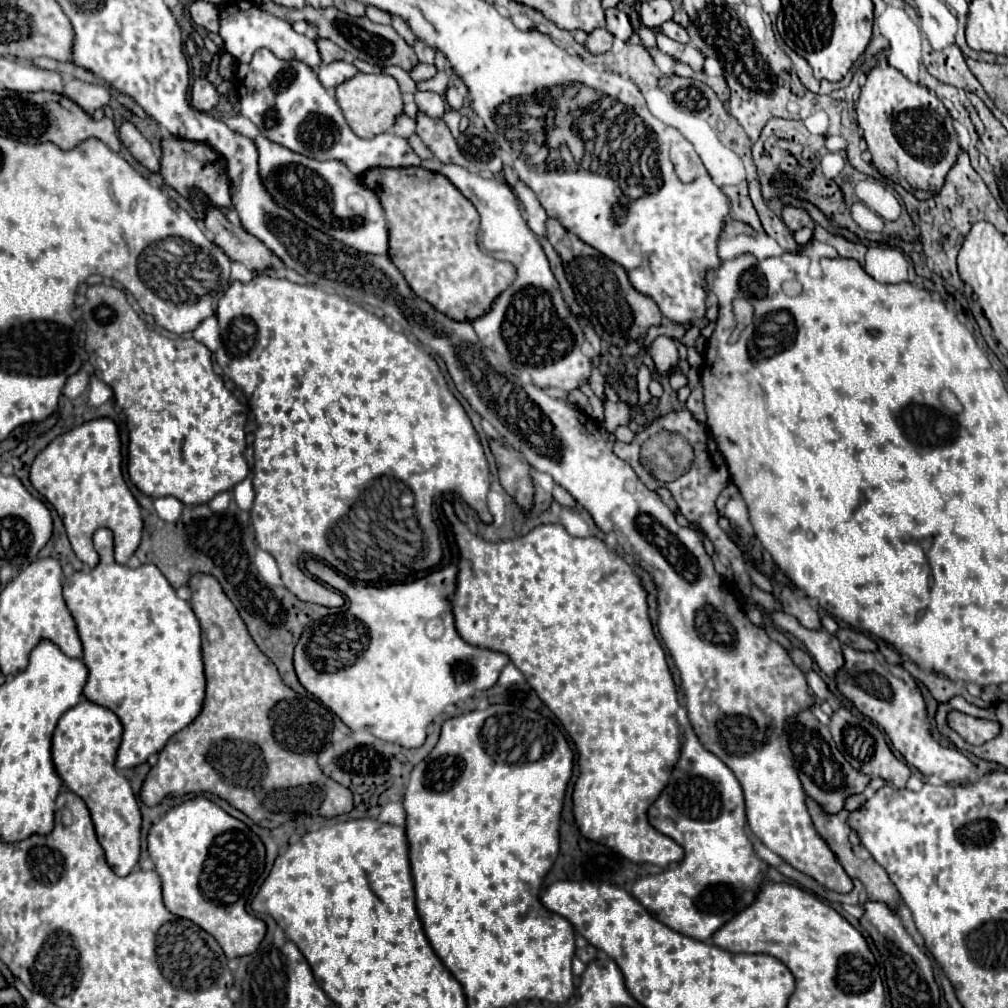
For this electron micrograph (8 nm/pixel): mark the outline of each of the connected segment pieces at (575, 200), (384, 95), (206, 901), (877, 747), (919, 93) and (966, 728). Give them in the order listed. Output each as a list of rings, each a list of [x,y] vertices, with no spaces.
[[[521,155],[513,157],[511,167],[537,195],[549,217],[555,217],[569,233],[573,231],[583,243],[595,247],[605,257],[621,265],[627,271],[631,285],[639,293],[651,297],[667,319],[675,323],[689,323],[693,319],[705,317],[705,273],[721,265],[717,255],[717,239],[723,227],[723,217],[729,213],[727,197],[707,173],[699,175],[691,183],[667,183],[667,209],[659,209],[665,207],[663,195],[659,199],[659,185],[655,189],[655,197],[643,195],[639,199],[629,199],[621,187],[617,187],[617,183],[605,175],[589,175],[589,171],[573,171],[573,175],[565,175],[565,171],[545,171],[545,175],[541,175],[533,171],[533,167],[529,167]]]
[[[357,73],[353,79],[341,83],[335,89],[335,99],[339,103],[339,107],[343,109],[343,115],[349,123],[349,127],[363,139],[371,139],[379,133],[389,131],[397,117],[403,113],[403,95],[399,91],[399,85],[393,77],[389,75],[367,75],[367,73]]]
[[[193,797],[169,809],[159,823],[151,825],[147,851],[163,883],[165,907],[173,915],[209,931],[221,943],[227,959],[251,955],[259,947],[265,923],[251,917],[245,905],[249,895],[259,889],[265,869],[265,847],[245,823],[227,815],[213,801]]]
[[[839,707],[833,711],[831,721],[829,721],[829,731],[833,735],[833,741],[837,743],[837,749],[841,751],[841,755],[845,755],[845,759],[861,773],[867,775],[875,775],[875,777],[883,777],[885,781],[893,781],[895,787],[905,787],[911,769],[905,761],[899,761],[893,751],[889,749],[885,735],[881,733],[881,729],[877,725],[873,725],[869,719],[861,719],[857,715],[853,715],[849,709]]]
[[[877,65],[867,75],[855,109],[873,165],[883,177],[915,195],[925,193],[925,197],[917,199],[927,199],[927,195],[931,197],[943,187],[945,175],[957,163],[961,147],[953,119],[937,95],[925,85],[911,83],[897,69]]]
[[[951,711],[949,725],[971,745],[983,745],[985,741],[997,737],[1001,731],[1001,725],[997,721],[979,719],[967,713],[959,713],[959,711]]]

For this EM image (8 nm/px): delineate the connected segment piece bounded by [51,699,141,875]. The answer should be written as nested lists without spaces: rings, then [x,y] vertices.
[[[83,699],[81,703],[77,703],[75,707],[71,707],[67,713],[61,715],[55,733],[53,733],[53,745],[51,745],[51,755],[53,755],[53,765],[57,775],[61,777],[63,785],[73,791],[75,795],[79,795],[93,819],[95,825],[95,833],[99,839],[99,845],[105,851],[107,863],[109,867],[117,873],[117,875],[127,875],[131,873],[131,869],[135,867],[137,859],[139,859],[139,849],[141,849],[141,813],[139,813],[139,805],[135,801],[135,795],[131,791],[131,785],[125,777],[121,777],[115,769],[115,755],[117,755],[117,747],[121,743],[121,723],[117,719],[117,715],[101,705],[95,705],[87,699]]]

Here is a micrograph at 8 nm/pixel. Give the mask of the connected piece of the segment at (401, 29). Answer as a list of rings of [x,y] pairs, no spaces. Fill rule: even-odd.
[[[393,17],[393,21],[391,21],[391,27],[409,43],[409,45],[415,45],[415,41],[417,41],[417,37],[411,33],[411,29],[407,27],[407,23],[401,19],[401,17]]]

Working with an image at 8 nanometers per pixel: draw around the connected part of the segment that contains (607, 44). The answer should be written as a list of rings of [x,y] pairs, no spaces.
[[[597,29],[593,33],[589,33],[587,41],[585,41],[585,47],[591,51],[591,53],[607,53],[613,45],[613,35],[607,31],[607,29]]]

